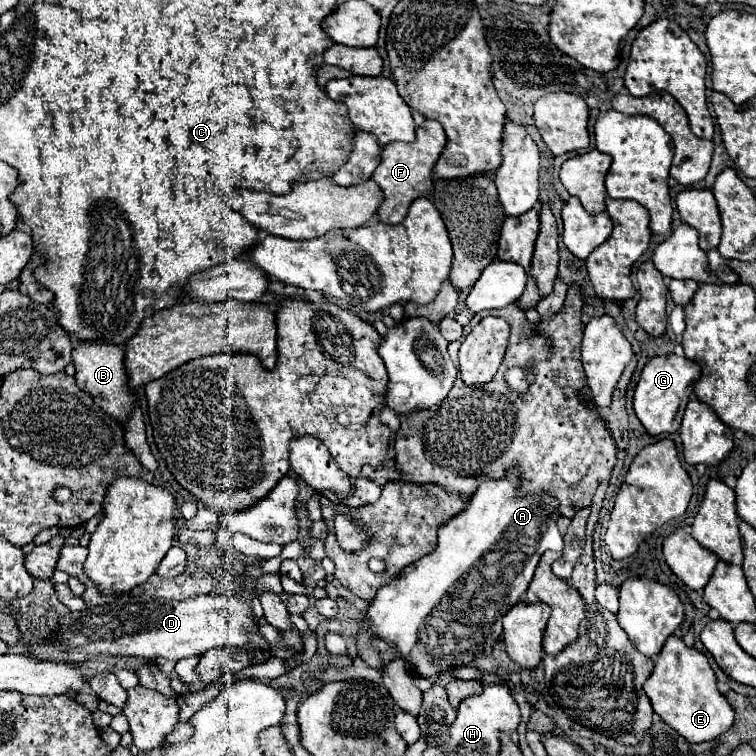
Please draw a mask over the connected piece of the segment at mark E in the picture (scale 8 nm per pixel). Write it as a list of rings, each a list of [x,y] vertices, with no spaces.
[[[676,635],[668,637],[668,641],[664,643],[654,663],[654,673],[644,683],[644,691],[662,721],[690,743],[714,741],[734,725],[734,709],[718,691],[716,675],[706,655],[696,651],[694,647],[688,647]]]

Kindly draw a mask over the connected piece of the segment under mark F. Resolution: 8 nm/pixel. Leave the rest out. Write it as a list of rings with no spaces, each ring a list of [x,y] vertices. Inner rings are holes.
[[[426,119],[422,127],[416,129],[416,141],[412,143],[388,143],[382,149],[382,161],[372,173],[372,179],[380,185],[384,201],[378,207],[378,217],[382,223],[398,225],[404,221],[408,207],[414,199],[432,193],[432,169],[446,145],[446,133],[438,121]]]

